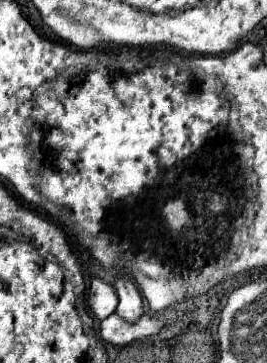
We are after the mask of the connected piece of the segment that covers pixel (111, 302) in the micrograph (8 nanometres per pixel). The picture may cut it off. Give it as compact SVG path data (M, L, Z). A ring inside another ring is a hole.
M95 278L89 286L89 292L87 292L87 302L89 302L89 308L91 312L95 314L97 320L103 320L107 316L111 316L117 308L117 294L115 294L115 288L111 284L107 284L105 280L99 280Z

